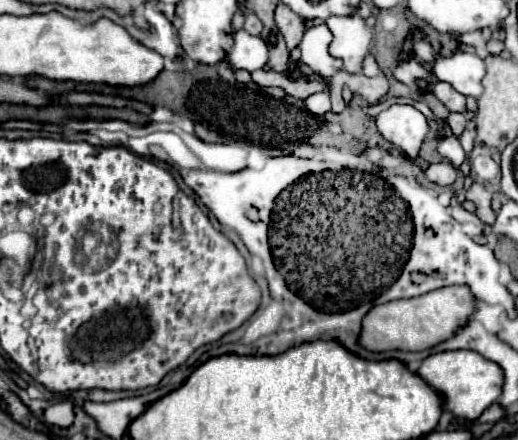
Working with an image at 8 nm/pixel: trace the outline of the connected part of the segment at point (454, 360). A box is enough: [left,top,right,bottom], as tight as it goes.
[418,350,502,420]

